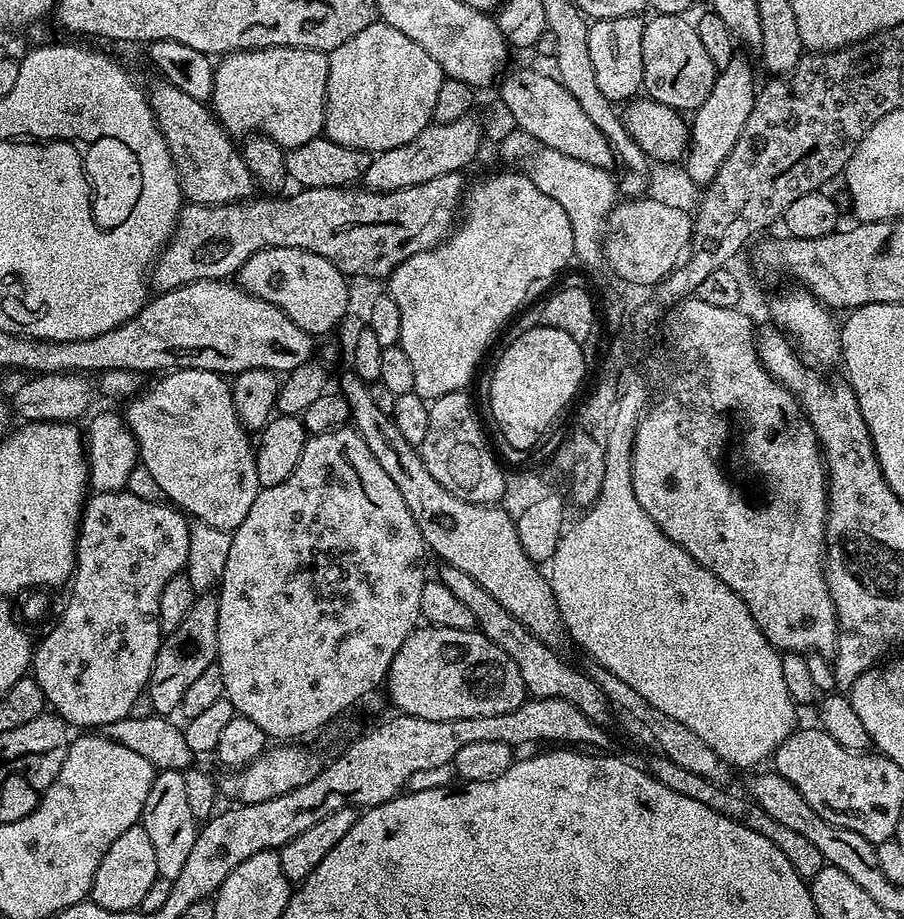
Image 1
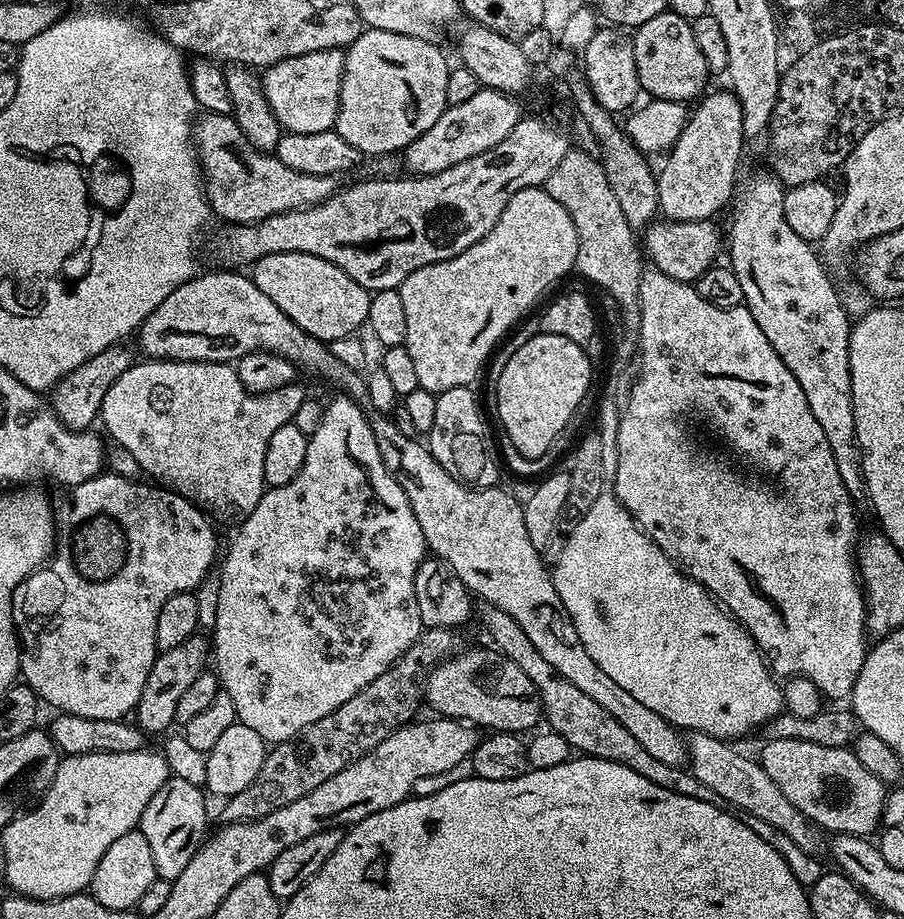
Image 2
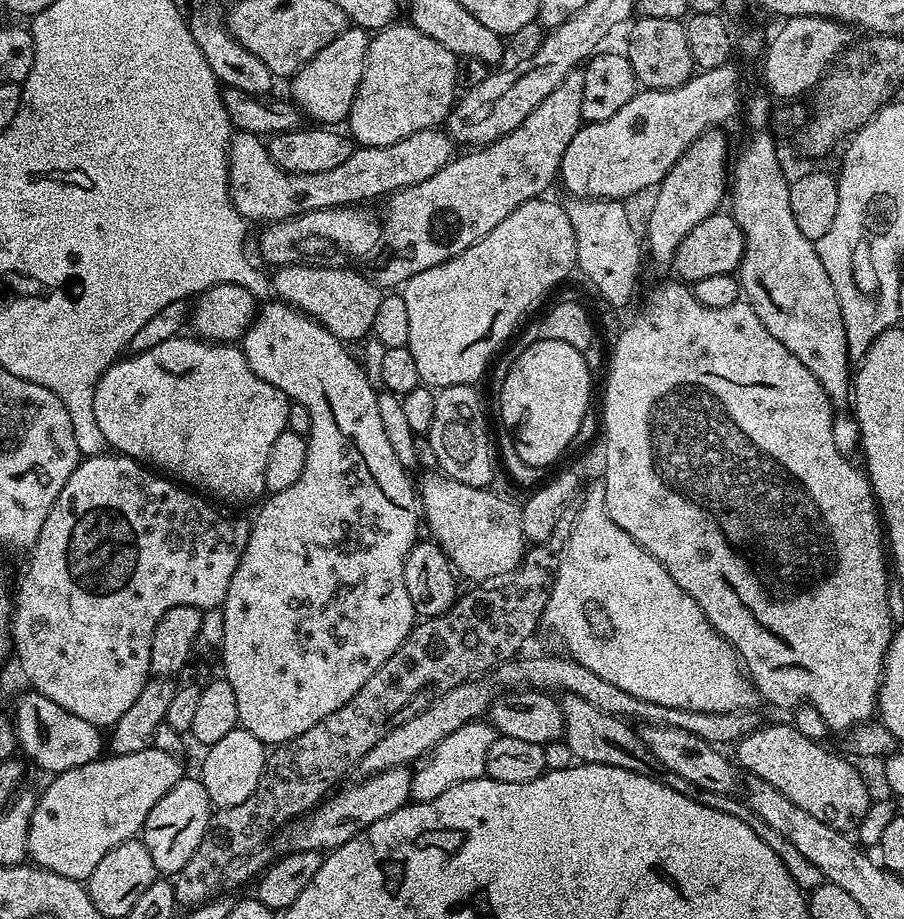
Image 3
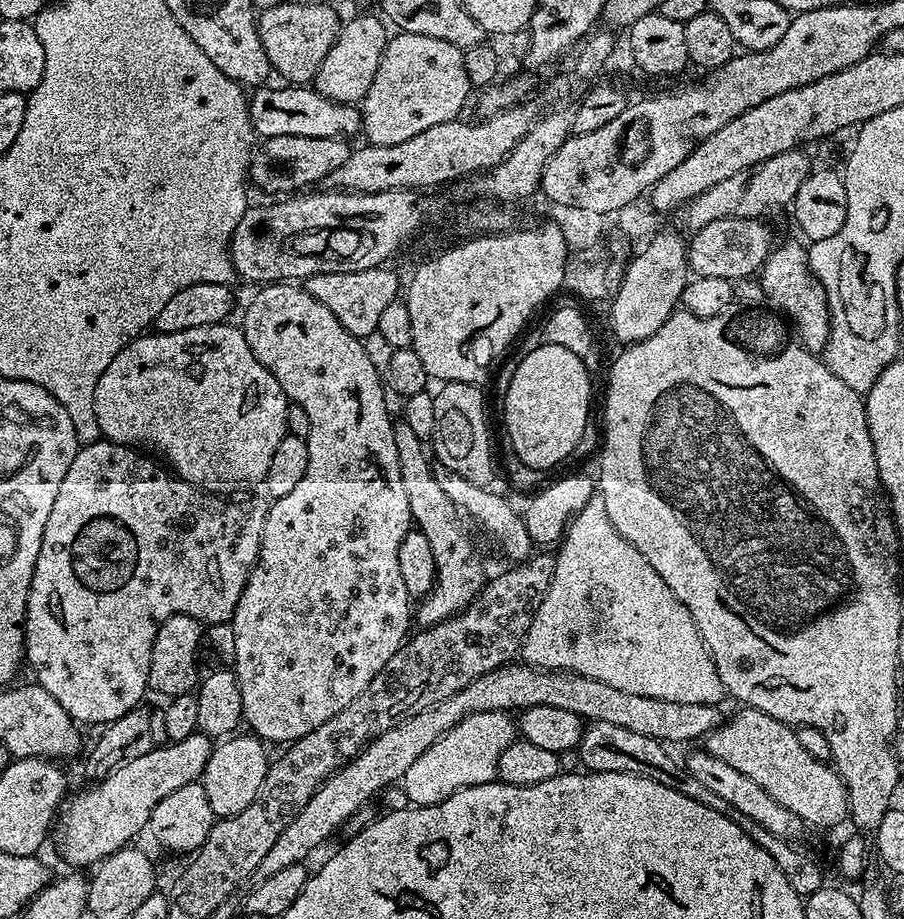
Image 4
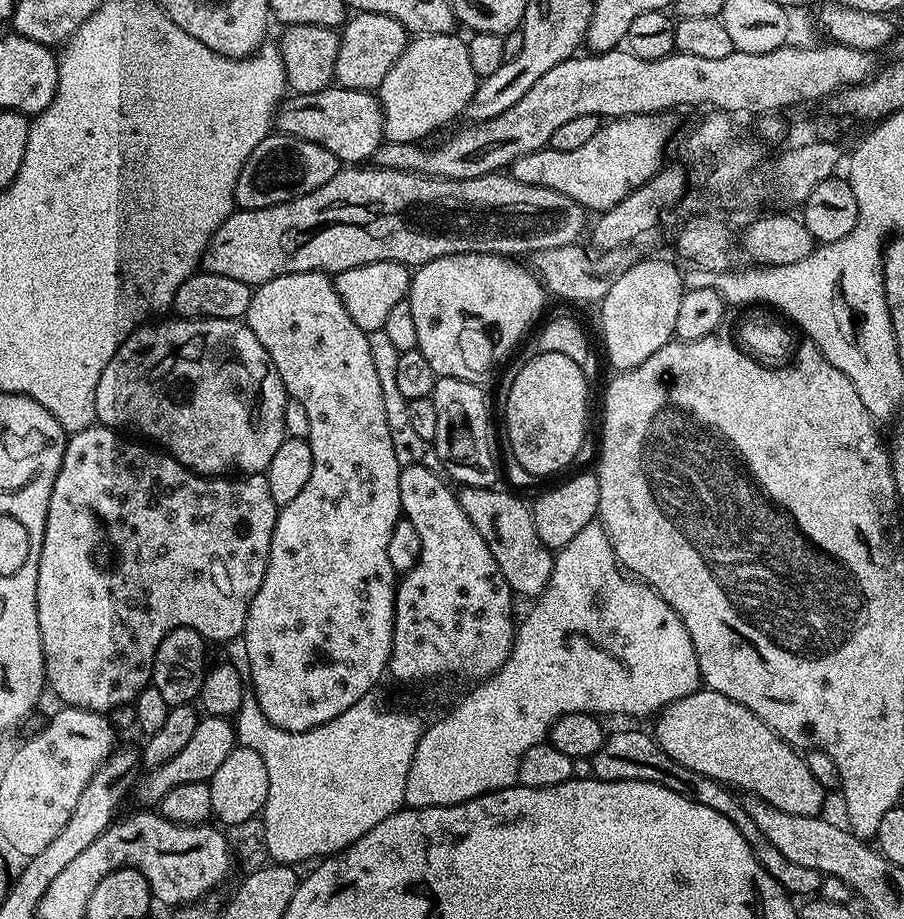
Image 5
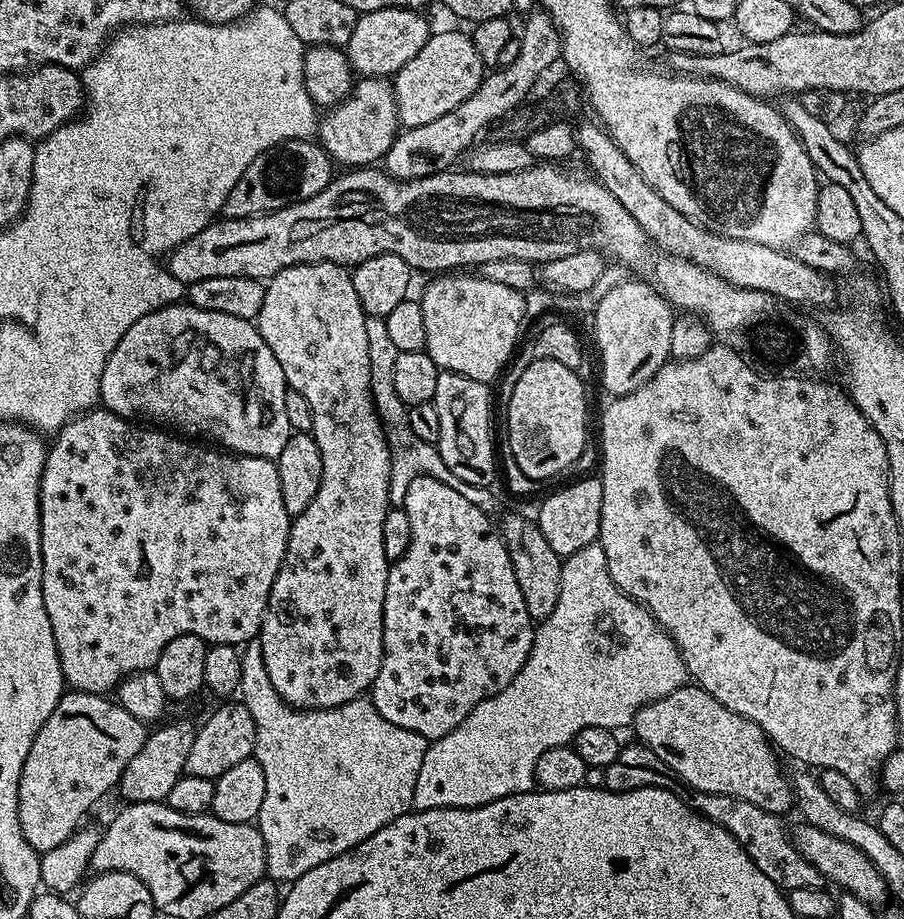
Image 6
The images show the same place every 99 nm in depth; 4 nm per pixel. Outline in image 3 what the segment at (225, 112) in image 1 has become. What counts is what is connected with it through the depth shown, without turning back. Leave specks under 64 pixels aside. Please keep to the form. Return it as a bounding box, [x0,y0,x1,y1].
[291,26,369,126]

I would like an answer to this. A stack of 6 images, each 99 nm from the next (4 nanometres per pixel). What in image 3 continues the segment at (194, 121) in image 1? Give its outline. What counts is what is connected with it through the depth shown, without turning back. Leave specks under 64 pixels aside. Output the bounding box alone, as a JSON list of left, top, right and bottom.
[228,127,454,221]

